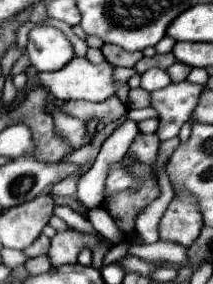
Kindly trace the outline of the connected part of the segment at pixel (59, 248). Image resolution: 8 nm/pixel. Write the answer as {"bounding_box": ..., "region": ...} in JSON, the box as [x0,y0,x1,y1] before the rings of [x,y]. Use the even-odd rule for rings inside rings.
{"bounding_box":[49,229,104,267],"region":[[[69,229],[65,233],[57,233],[51,239],[51,249],[49,249],[49,261],[51,267],[67,265],[67,263],[77,263],[77,255],[83,247],[92,249],[104,239],[101,235],[91,235],[88,233],[79,233],[75,229]]]}

